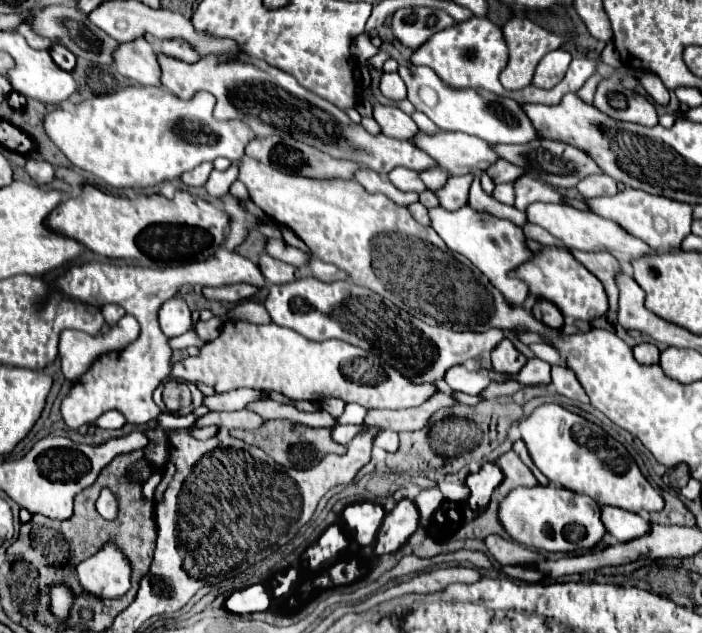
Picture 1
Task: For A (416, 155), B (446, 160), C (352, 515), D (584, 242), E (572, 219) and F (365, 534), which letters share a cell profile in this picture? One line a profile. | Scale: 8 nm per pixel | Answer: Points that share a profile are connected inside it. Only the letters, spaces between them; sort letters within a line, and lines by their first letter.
A
B
C F
D E

